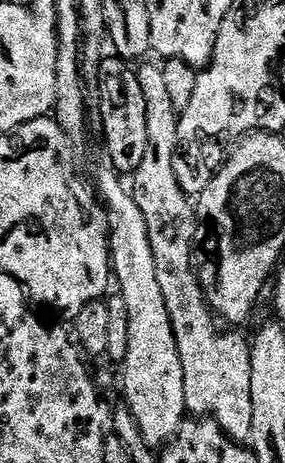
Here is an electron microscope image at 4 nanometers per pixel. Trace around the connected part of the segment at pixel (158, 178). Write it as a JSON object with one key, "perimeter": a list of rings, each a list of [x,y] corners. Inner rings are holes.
{"perimeter":[[[160,64],[145,65],[136,70],[136,75],[139,87],[143,87],[143,95],[147,99],[149,146],[147,155],[143,155],[143,163],[139,163],[132,174],[131,192],[135,203],[139,203],[139,211],[143,211],[147,235],[151,239],[151,251],[155,251],[159,287],[163,287],[179,359],[183,363],[185,408],[194,418],[217,421],[231,440],[245,443],[253,436],[251,345],[237,331],[229,331],[233,333],[220,337],[217,331],[218,318],[205,295],[195,268],[195,246],[199,241],[197,211],[190,194],[181,185],[177,168],[181,144],[179,110],[175,107],[171,91],[163,79],[163,68]]]}

